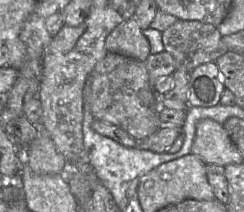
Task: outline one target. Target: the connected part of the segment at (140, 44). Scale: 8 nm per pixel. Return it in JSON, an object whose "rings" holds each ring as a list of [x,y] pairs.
{"rings":[[[134,17],[118,24],[107,35],[105,47],[108,53],[118,53],[141,61],[151,54],[149,41]]]}

